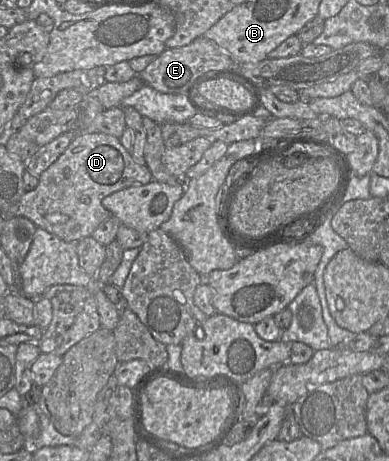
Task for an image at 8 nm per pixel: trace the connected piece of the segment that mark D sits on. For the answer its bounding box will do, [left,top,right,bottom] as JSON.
[17,133,151,243]

